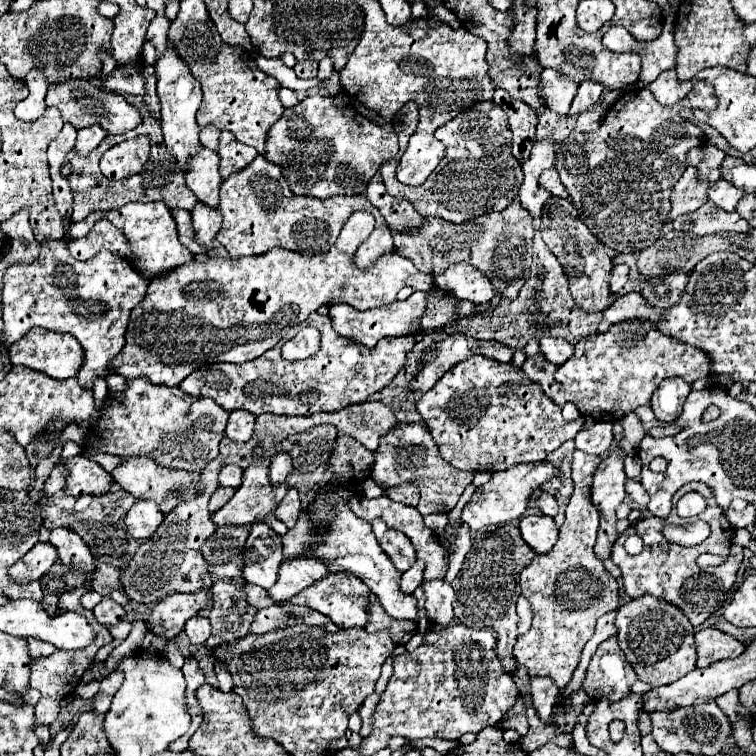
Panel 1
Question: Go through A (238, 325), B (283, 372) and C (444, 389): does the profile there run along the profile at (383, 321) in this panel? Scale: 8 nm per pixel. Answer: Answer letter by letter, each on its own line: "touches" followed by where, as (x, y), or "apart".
A: touches (360, 309)
B: touches (360, 343)
C: apart

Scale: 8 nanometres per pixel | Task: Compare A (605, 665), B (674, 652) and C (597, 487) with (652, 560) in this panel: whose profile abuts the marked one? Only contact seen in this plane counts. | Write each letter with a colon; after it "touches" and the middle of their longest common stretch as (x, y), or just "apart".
A: apart
B: touches (667, 601)
C: touches (613, 546)

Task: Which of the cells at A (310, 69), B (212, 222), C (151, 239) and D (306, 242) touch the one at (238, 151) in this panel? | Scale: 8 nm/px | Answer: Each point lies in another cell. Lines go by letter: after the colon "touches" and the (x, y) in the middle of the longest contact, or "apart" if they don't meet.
A: apart
B: apart
C: apart
D: touches (243, 168)

